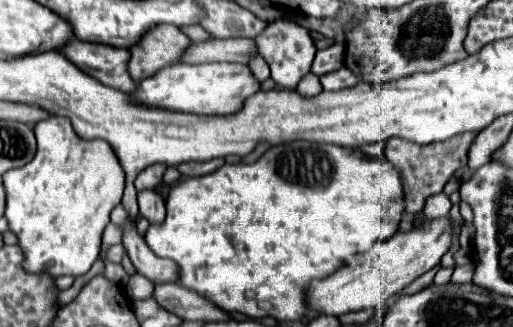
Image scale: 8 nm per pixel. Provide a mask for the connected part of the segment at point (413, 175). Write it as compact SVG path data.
M464 132L460 136L454 136L452 140L444 140L444 142L436 142L436 144L428 144L428 146L408 144L408 140L388 140L386 142L386 158L404 172L406 212L412 212L412 214L420 212L424 208L424 202L428 196L444 190L452 172L468 162L468 148L470 148L474 136L476 136L476 132Z

